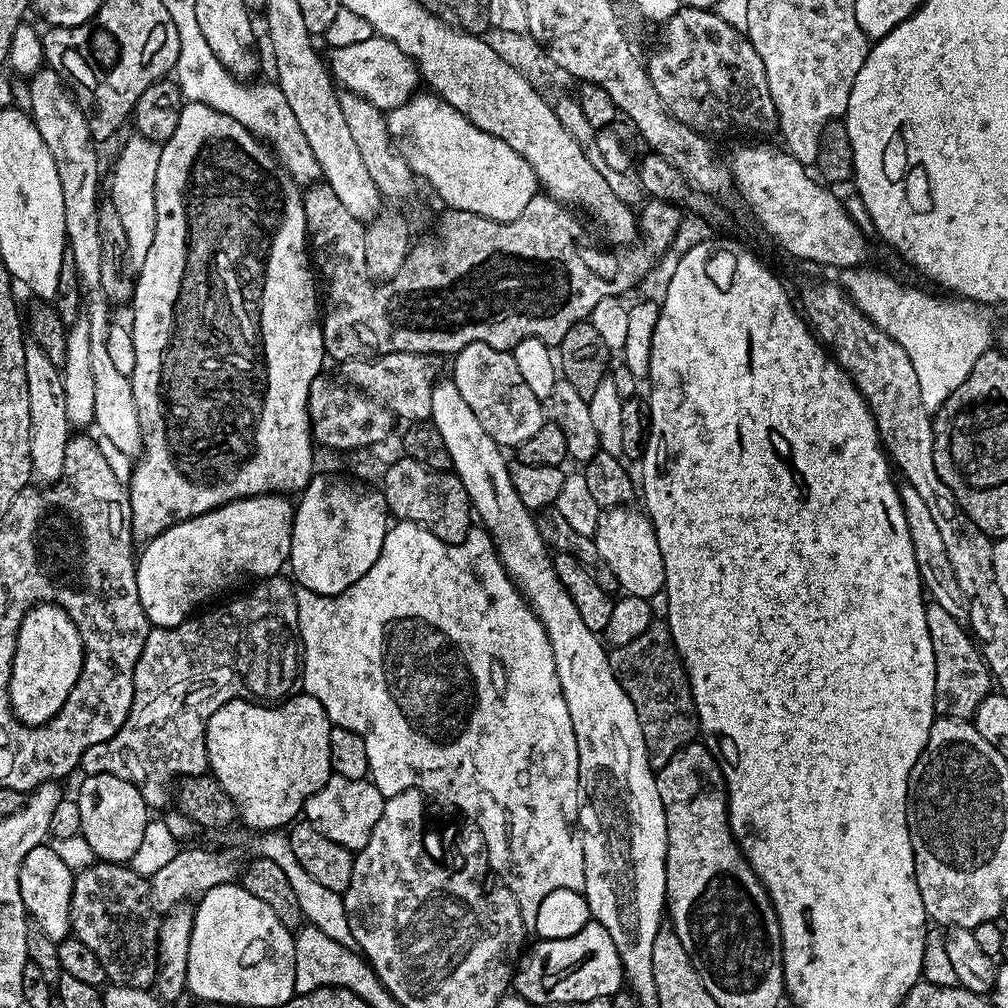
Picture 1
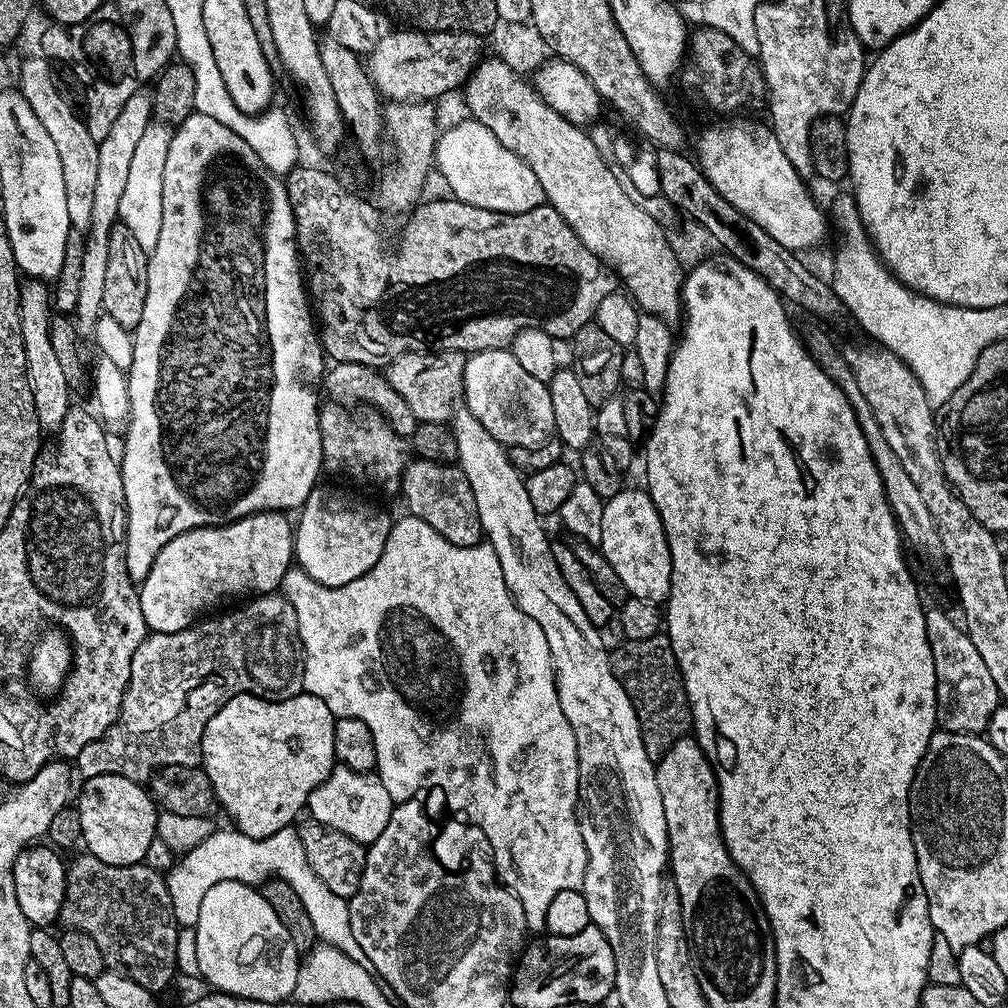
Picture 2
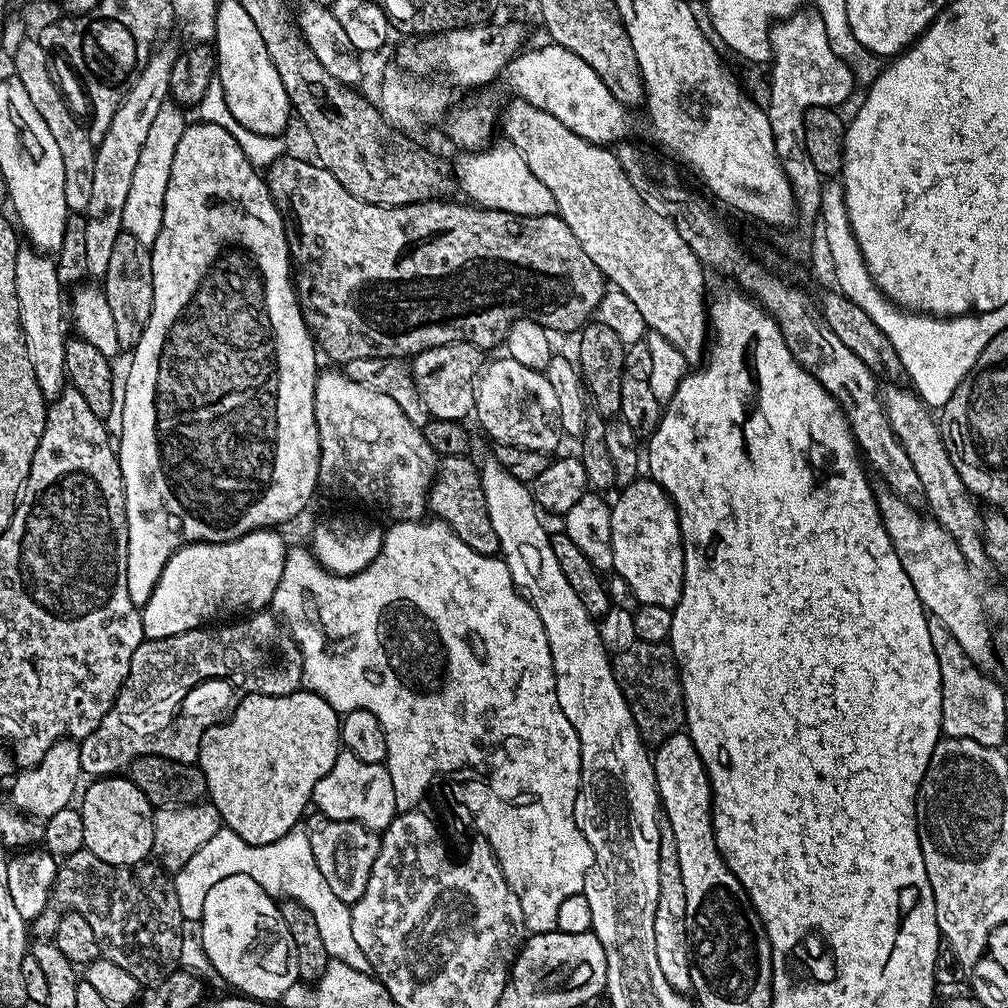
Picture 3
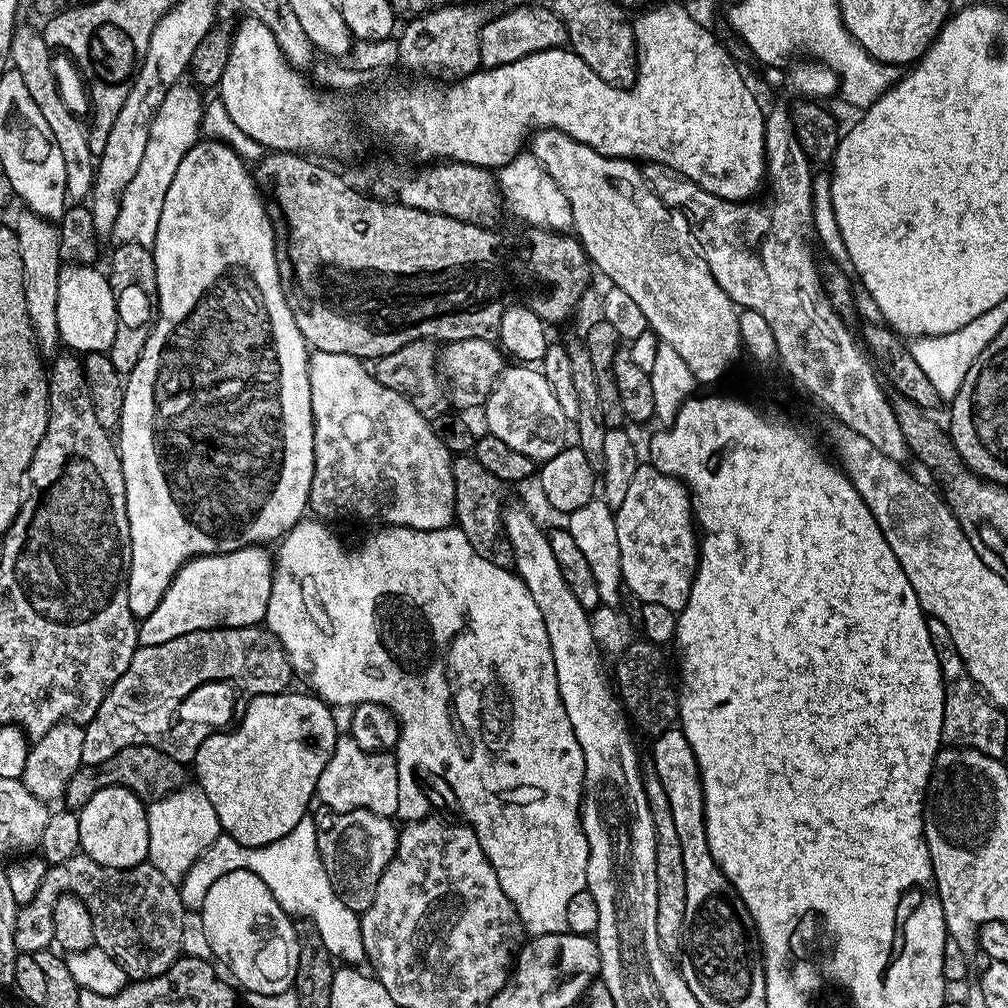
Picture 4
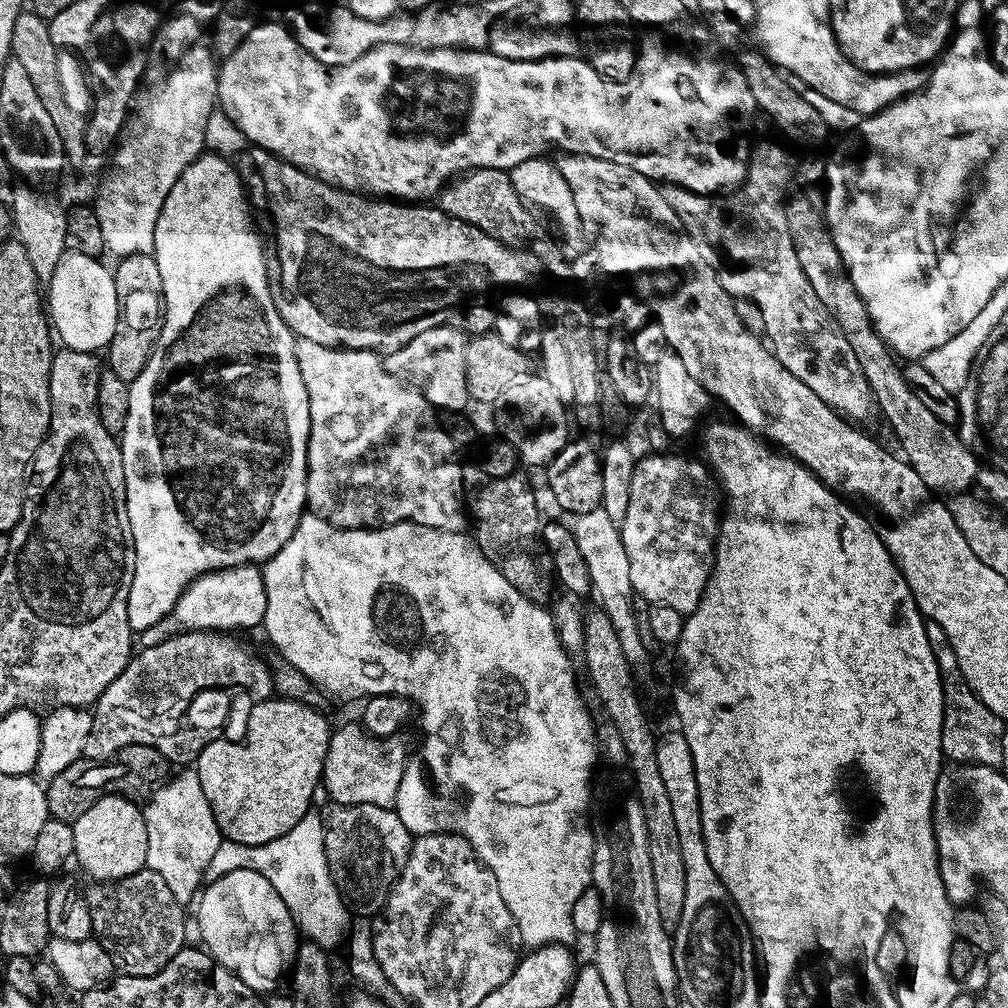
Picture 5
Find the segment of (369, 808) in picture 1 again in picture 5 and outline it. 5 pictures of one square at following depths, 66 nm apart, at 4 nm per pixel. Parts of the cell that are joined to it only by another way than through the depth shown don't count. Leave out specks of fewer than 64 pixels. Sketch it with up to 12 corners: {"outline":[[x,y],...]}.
{"outline":[[337,727],[322,777],[337,804],[392,808],[410,749]]}

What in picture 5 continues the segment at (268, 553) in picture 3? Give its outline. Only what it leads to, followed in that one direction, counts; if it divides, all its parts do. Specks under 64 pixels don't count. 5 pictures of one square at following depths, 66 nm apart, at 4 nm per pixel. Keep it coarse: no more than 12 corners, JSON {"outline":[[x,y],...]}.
{"outline":[[255,564],[193,580],[140,648],[185,630],[231,633],[264,623]]}

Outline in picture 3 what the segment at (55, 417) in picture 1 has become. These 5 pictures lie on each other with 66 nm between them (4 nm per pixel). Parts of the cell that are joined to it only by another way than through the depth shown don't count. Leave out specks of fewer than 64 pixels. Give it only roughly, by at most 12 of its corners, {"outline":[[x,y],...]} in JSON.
{"outline":[[21,247],[14,290],[45,400],[66,387],[57,261]]}

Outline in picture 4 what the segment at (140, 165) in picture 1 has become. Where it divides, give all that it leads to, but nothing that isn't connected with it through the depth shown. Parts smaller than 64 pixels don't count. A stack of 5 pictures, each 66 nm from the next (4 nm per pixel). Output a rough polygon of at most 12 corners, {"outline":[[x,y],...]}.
{"outline":[[176,83],[154,114],[146,154],[112,236],[155,245],[178,162],[201,139],[199,87]]}

